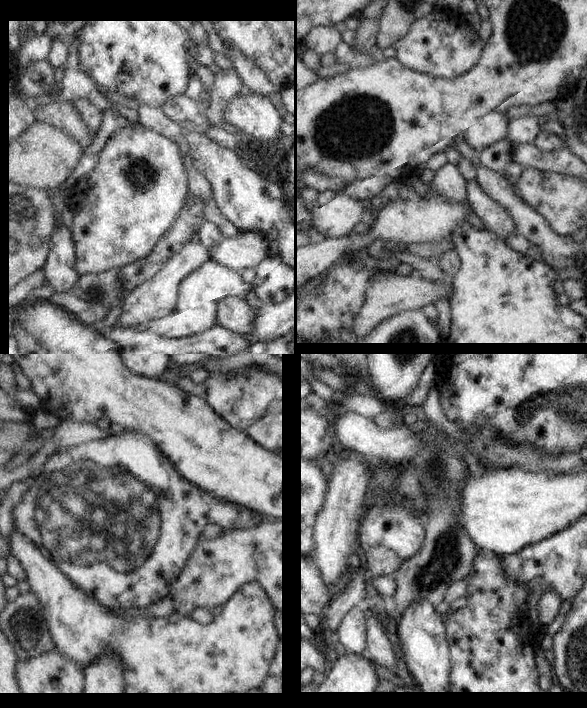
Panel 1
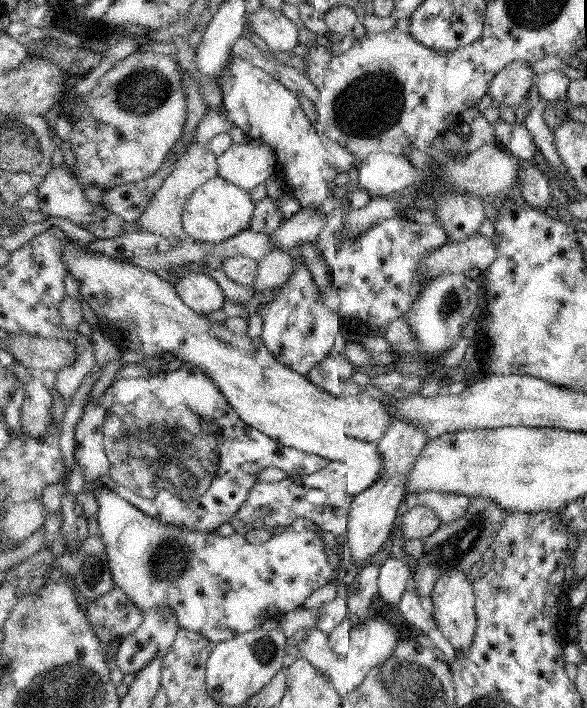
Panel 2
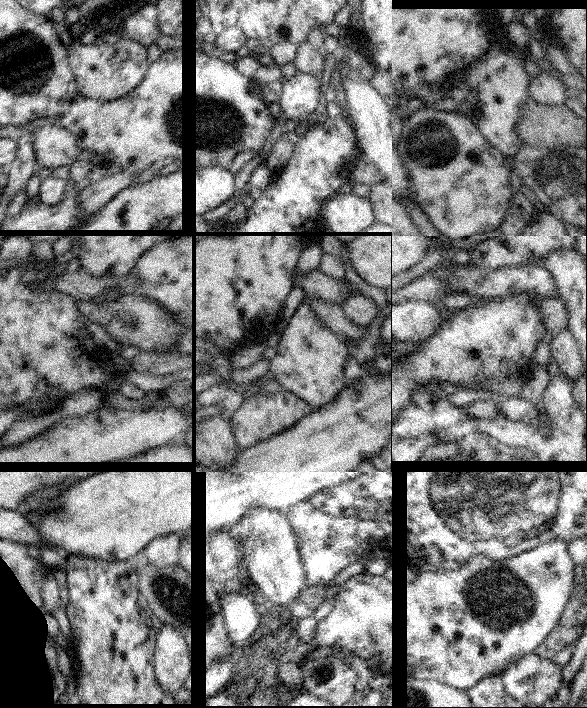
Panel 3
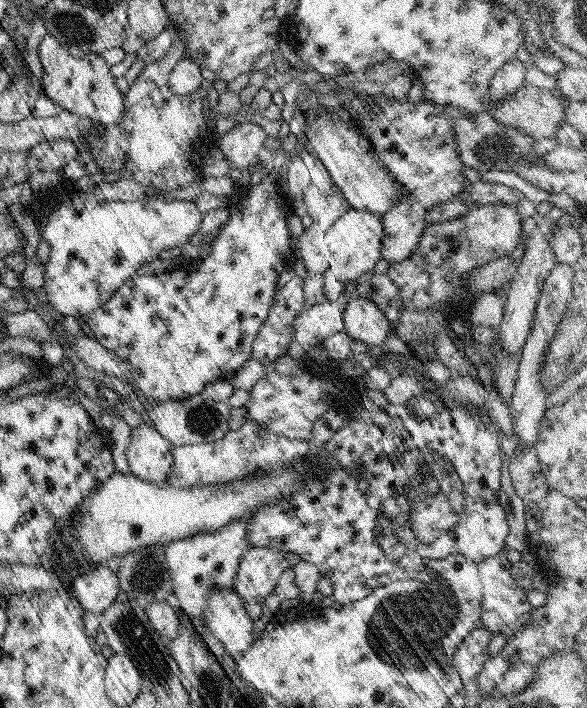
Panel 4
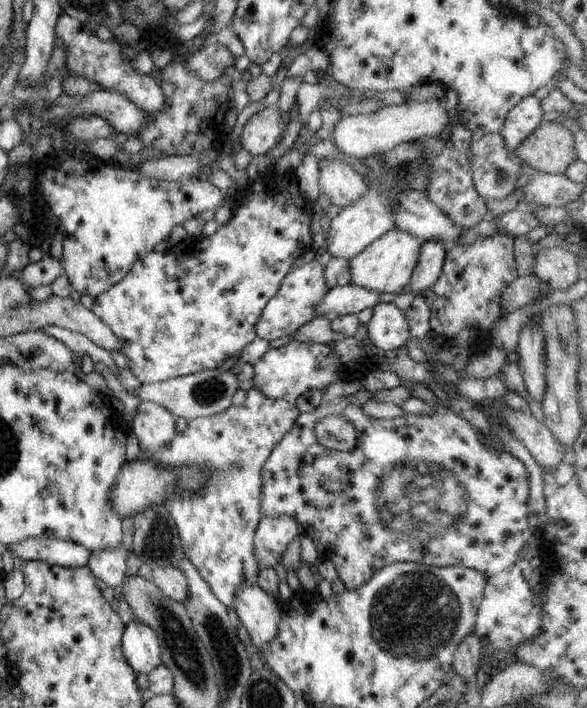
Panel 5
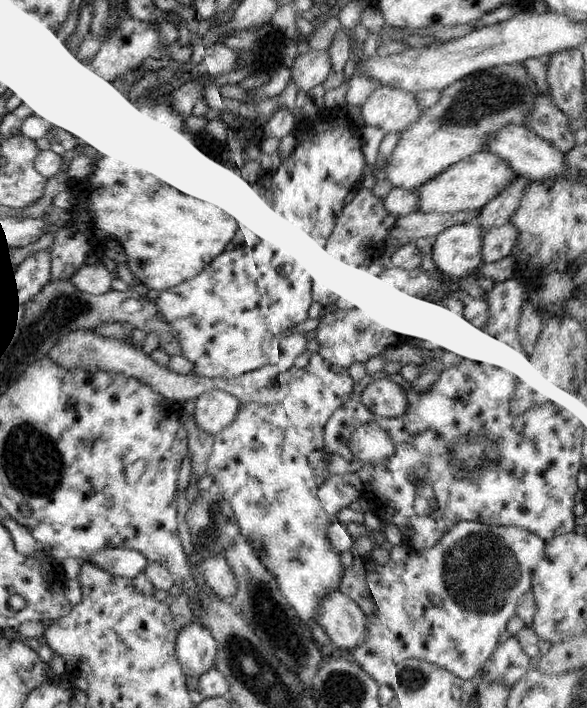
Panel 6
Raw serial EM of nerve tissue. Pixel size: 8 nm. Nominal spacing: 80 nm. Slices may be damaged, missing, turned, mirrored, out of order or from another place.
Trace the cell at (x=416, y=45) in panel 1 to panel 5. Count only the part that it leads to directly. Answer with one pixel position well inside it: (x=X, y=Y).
(x=101, y=62)

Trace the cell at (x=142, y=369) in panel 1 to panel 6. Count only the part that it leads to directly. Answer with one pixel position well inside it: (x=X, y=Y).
(x=457, y=246)

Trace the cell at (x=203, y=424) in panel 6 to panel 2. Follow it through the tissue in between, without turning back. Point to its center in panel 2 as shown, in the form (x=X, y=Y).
(x=373, y=516)

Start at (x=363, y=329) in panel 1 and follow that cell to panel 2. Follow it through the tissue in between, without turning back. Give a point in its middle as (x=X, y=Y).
(x=478, y=251)

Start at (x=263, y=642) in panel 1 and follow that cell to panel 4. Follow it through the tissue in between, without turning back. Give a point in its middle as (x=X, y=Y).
(x=383, y=660)

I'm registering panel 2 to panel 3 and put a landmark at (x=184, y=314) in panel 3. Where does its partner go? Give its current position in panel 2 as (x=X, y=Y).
(x=413, y=304)

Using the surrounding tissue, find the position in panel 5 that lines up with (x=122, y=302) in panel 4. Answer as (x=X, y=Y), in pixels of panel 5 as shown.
(x=134, y=282)

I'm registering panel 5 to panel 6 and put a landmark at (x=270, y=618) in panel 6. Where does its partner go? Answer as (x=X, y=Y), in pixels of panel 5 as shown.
(x=208, y=620)

